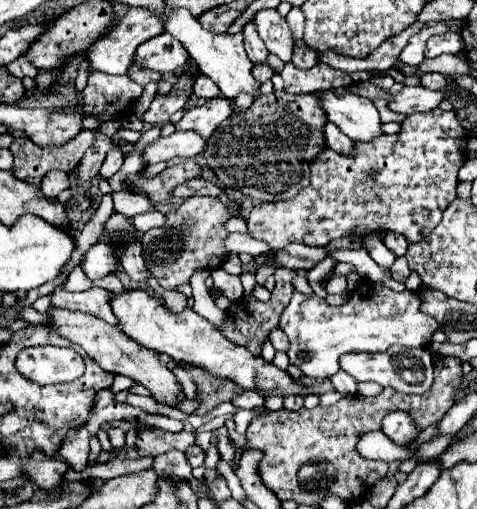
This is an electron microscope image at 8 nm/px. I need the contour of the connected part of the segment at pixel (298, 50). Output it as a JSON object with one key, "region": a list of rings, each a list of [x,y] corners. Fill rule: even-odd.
{"region":[[[301,40],[295,42],[295,50],[293,50],[293,66],[295,68],[301,68],[301,70],[313,68],[317,64],[317,60],[319,60],[319,56],[315,50],[307,48],[307,44],[303,44]]]}

